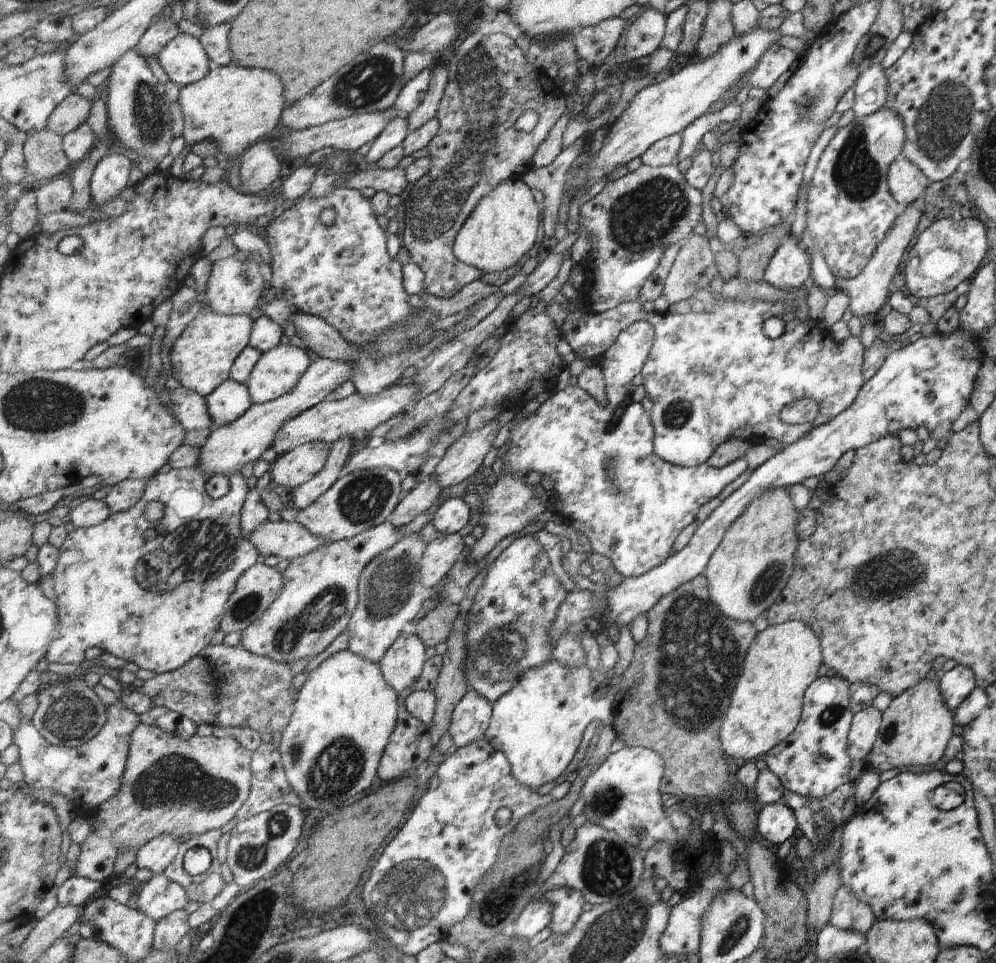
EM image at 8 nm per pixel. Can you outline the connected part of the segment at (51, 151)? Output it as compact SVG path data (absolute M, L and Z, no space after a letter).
M49 130L28 134L24 144L24 164L26 165L26 170L33 176L32 180L36 183L27 182L29 186L35 187L55 177L63 176L64 172L68 171L67 168L71 166L70 158L64 151L63 137Z

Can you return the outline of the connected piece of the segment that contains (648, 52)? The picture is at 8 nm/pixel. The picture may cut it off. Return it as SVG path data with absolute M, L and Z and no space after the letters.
M652 8L643 9L643 12L625 30L624 61L633 62L651 56L661 47L667 30L667 17L668 15L660 14Z

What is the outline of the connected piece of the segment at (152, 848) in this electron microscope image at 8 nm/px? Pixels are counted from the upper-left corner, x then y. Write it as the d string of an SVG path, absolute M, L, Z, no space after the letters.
M159 835L136 851L135 864L138 868L151 870L155 875L164 873L175 860L183 842L170 835Z

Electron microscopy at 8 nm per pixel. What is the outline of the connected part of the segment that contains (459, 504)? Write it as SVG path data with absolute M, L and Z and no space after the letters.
M462 497L447 499L437 508L431 523L435 530L446 535L466 533L472 520L472 509Z

